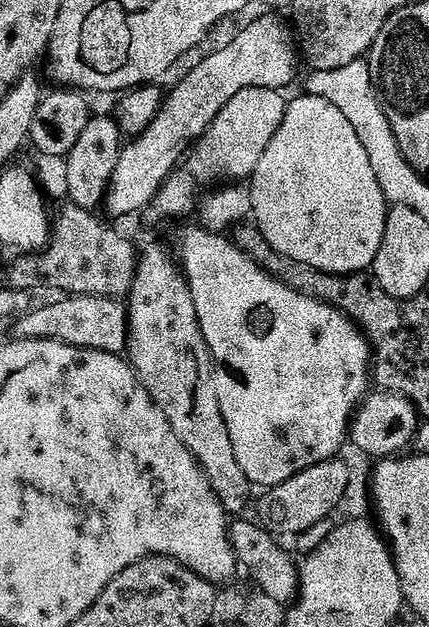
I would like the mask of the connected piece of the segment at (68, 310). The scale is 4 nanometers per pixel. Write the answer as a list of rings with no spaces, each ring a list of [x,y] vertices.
[[[106,296],[56,298],[53,304],[33,307],[15,321],[15,335],[22,340],[57,340],[75,348],[123,353],[128,340],[128,315],[119,299]]]

